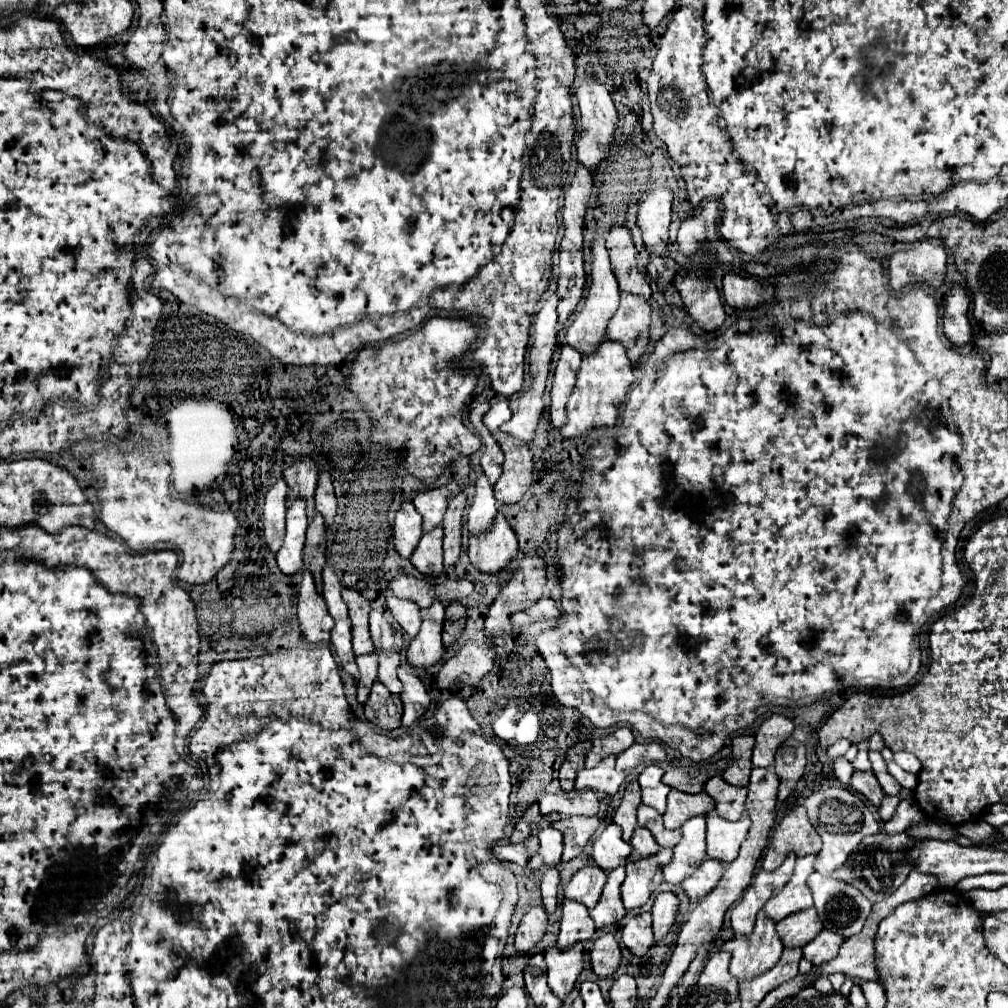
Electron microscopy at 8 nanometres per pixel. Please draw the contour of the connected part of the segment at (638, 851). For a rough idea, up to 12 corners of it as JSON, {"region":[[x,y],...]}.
{"region":[[648,829],[634,831],[630,845],[634,849],[628,857],[638,861],[652,857],[660,845]]}

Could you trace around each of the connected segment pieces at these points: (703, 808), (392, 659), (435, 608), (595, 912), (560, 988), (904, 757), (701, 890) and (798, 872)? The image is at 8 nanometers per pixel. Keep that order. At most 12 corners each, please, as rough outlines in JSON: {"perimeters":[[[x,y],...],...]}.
{"perimeters":[[[672,789],[664,827],[678,829],[690,817],[708,815],[716,803],[704,791]],[[380,611],[370,613],[370,635],[380,657],[378,681],[400,695],[396,669],[404,637]],[[444,605],[422,609],[420,633],[408,645],[418,669],[442,661]],[[624,865],[608,873],[598,905],[590,911],[596,929],[622,921]],[[584,945],[544,953],[548,985],[566,999],[582,973]],[[894,753],[896,761],[904,771],[914,775],[922,767],[916,755]],[[706,859],[682,881],[688,899],[700,901],[724,873],[720,861]],[[814,855],[798,857],[792,879],[764,905],[772,921],[812,907],[806,879]]]}

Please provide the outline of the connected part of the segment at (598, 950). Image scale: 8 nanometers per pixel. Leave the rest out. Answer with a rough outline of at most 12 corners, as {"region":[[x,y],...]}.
{"region":[[612,933],[596,939],[590,953],[598,977],[620,965],[620,947]]}

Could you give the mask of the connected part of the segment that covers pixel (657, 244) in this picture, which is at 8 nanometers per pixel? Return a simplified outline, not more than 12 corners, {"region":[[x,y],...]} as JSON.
{"region":[[672,191],[644,195],[638,227],[650,255],[666,257]]}

